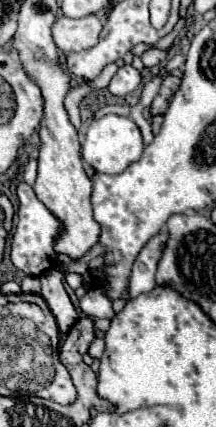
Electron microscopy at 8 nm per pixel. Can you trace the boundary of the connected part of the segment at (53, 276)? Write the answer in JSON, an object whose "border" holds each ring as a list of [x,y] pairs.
{"border":[[[51,268],[39,276],[41,280],[41,296],[45,296],[53,316],[57,318],[57,326],[61,332],[67,332],[77,320],[77,310],[73,308],[69,294],[65,292],[65,282],[63,282],[63,270],[61,268]]]}

